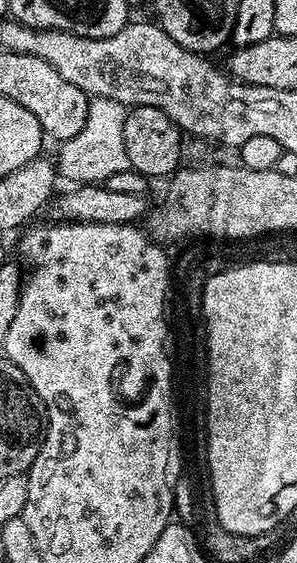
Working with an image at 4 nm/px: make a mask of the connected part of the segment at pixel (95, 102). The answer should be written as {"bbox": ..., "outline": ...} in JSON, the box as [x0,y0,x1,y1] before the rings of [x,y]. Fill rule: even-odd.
{"bbox":[57,96,129,186],"outline":[[[100,96],[88,99],[85,126],[81,126],[81,134],[62,141],[58,145],[59,160],[57,172],[75,186],[84,184],[102,185],[113,174],[119,174],[129,168],[125,154],[125,118],[128,109],[121,102],[113,102],[113,98]]]}

